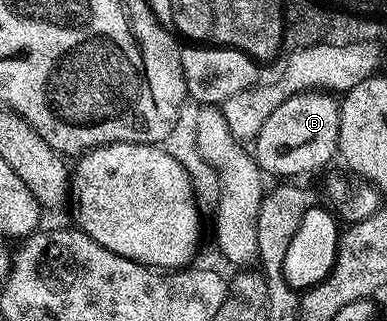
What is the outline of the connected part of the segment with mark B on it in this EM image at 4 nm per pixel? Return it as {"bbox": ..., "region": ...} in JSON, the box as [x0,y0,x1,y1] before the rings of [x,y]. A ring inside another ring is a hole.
{"bbox":[251,90,340,180],"region":[[[309,90],[305,94],[291,96],[291,100],[283,100],[283,104],[279,104],[279,108],[267,116],[263,128],[259,128],[257,138],[251,143],[251,153],[257,160],[258,168],[266,175],[274,174],[277,180],[293,180],[296,174],[311,174],[323,169],[332,158],[338,157],[340,111],[338,99],[332,93],[319,90]]]}

